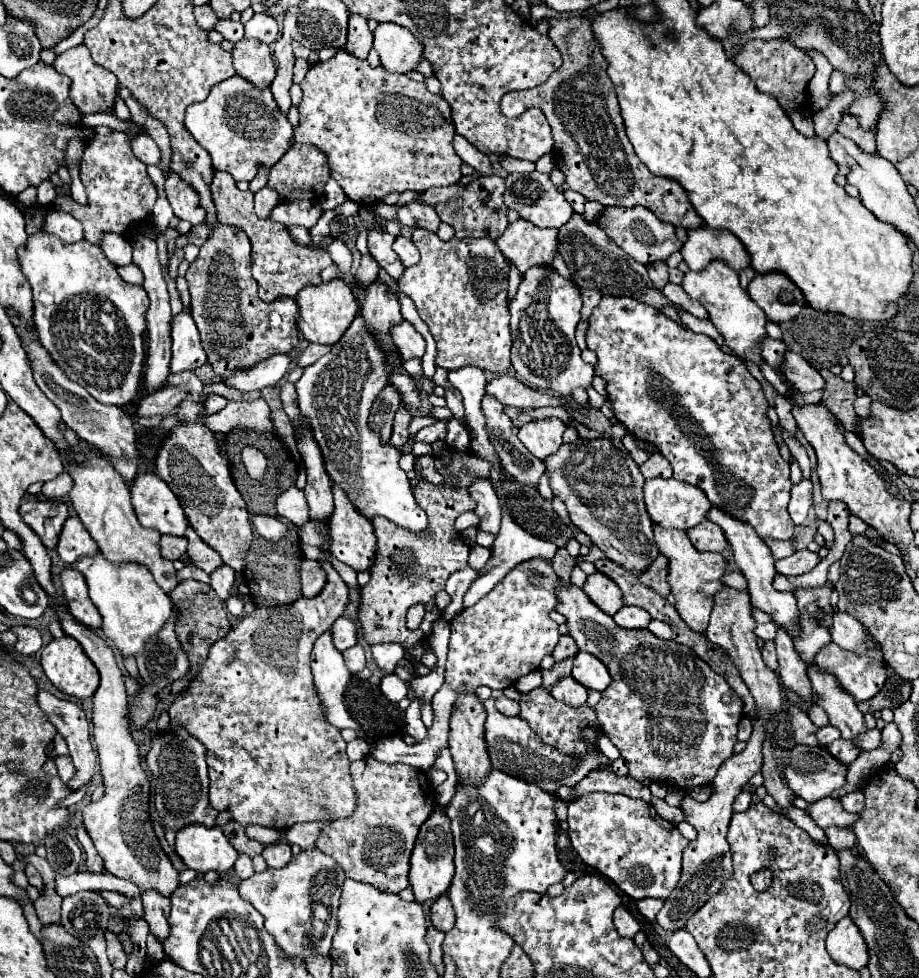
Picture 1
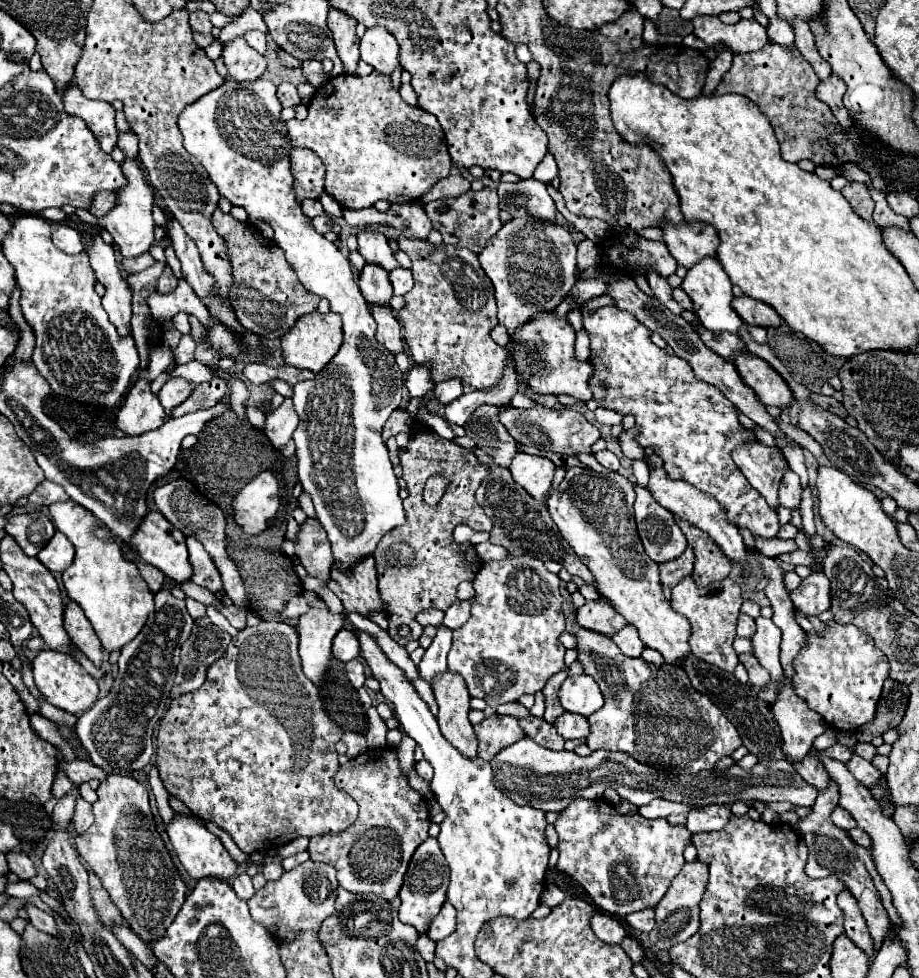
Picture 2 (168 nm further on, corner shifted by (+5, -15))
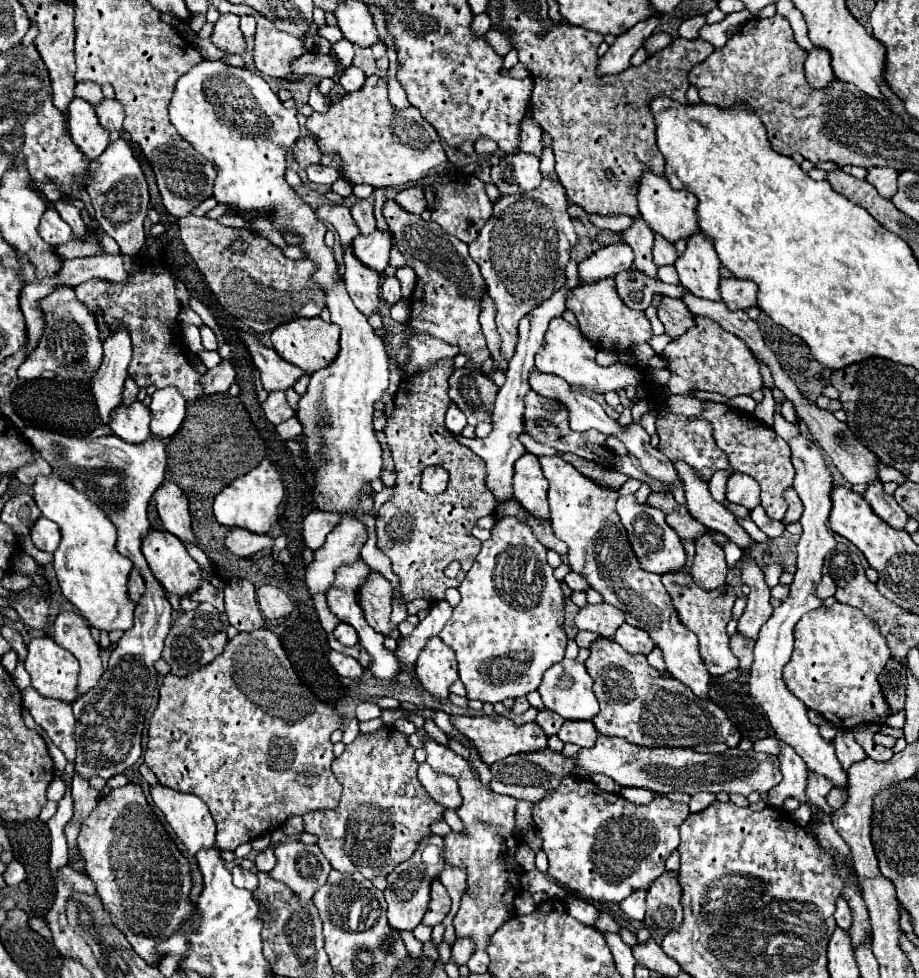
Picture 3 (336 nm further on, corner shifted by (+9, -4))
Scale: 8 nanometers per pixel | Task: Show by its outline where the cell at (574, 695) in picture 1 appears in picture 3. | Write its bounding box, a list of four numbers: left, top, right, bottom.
[558,720,598,748]

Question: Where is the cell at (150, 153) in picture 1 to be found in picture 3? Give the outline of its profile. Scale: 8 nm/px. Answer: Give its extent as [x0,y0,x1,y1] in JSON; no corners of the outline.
[96,100,124,132]

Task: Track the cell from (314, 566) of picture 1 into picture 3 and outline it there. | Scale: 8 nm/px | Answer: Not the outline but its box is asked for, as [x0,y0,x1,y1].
[257,586,292,620]

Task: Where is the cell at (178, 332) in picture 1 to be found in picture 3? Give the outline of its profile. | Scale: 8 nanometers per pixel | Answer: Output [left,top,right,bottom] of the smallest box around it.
[150,386,186,438]

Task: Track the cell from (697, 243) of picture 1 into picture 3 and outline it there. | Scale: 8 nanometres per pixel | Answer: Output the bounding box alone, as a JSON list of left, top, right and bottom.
[638,174,700,242]

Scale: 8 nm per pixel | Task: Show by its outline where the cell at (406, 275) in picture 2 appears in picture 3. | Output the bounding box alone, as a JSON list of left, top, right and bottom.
[382,276,400,304]

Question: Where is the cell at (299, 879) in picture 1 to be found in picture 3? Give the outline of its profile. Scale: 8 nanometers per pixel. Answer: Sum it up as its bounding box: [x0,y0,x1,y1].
[270,842,332,900]

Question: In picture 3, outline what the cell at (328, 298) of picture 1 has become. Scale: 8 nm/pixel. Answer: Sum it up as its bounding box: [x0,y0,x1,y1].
[272,318,340,374]

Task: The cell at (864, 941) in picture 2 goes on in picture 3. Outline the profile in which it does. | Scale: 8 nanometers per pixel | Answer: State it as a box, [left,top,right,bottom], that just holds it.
[834,896,852,930]

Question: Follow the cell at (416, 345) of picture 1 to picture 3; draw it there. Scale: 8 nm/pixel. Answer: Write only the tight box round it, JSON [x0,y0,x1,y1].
[344,248,382,316]

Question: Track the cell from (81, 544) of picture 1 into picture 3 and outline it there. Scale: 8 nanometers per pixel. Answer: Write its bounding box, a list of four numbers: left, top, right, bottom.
[32,516,60,554]

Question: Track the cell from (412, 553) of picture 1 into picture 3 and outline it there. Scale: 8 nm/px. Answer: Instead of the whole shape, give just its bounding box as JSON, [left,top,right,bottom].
[376,360,496,602]

